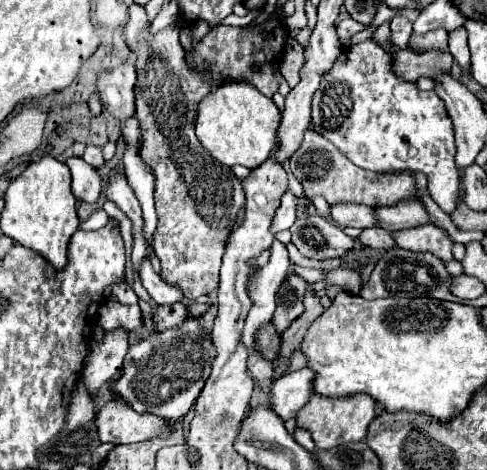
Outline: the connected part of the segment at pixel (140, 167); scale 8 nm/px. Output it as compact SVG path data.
M126 143L124 157L122 157L126 179L130 189L140 201L144 219L146 219L146 239L148 239L148 253L152 253L152 233L156 229L156 211L154 211L154 173L152 169L142 161L136 147Z

